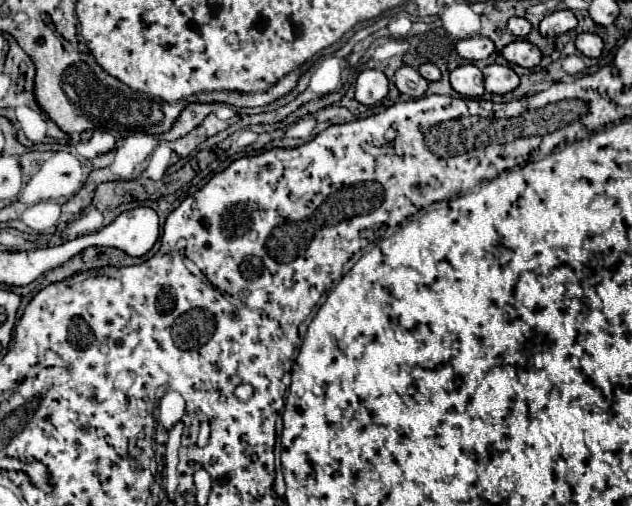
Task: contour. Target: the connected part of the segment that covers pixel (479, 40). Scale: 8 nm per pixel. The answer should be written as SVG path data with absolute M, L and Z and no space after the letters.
M484 36L464 38L464 40L458 40L456 52L460 54L460 58L472 60L472 62L484 60L494 52L494 42L490 38L484 38Z

